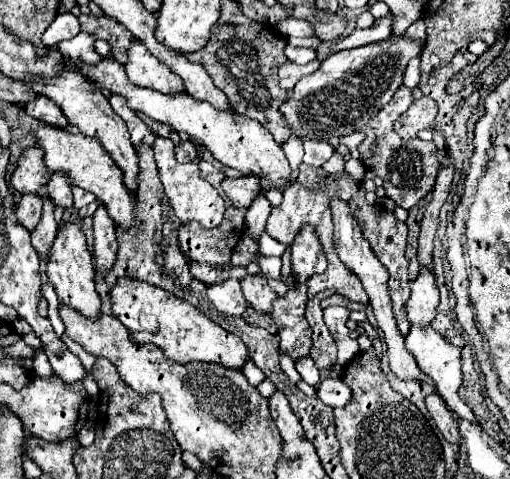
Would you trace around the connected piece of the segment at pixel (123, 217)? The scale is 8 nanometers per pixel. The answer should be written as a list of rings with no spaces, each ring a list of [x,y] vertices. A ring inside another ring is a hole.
[[[40,126],[34,130],[38,146],[44,148],[44,162],[50,172],[62,172],[70,178],[74,186],[80,186],[88,192],[92,192],[100,204],[108,210],[110,218],[122,226],[132,228],[136,224],[136,196],[132,196],[124,184],[122,184],[122,172],[116,168],[114,160],[104,152],[104,148],[98,144],[98,140],[86,138],[84,134],[72,134],[62,128],[52,126]]]

